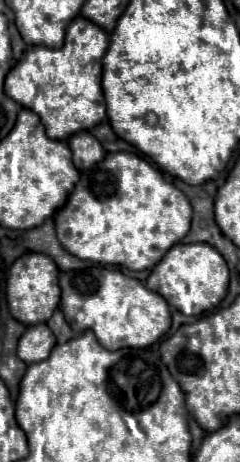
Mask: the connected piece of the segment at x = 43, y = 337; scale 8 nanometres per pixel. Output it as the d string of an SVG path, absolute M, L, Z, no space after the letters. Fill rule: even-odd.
M39 323L39 325L29 327L23 333L23 337L19 339L17 355L25 363L37 363L37 361L49 357L53 345L55 345L55 335L51 333L51 329L45 323Z

